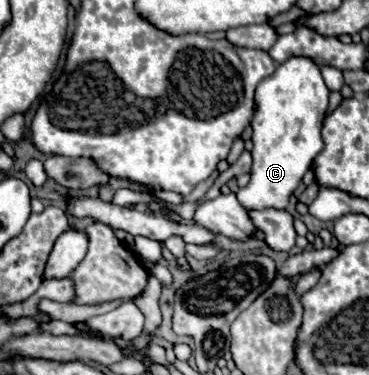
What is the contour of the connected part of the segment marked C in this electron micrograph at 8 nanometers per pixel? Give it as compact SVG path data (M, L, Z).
M290 57L288 61L284 61L274 75L270 75L268 79L264 79L264 83L260 83L260 87L256 87L256 115L252 119L252 157L254 157L254 165L250 171L250 183L242 189L236 191L236 199L238 203L248 209L286 209L290 195L294 193L294 189L298 187L298 183L302 181L304 173L312 167L312 161L316 159L316 155L322 151L324 143L320 137L320 129L322 129L322 121L328 109L328 87L322 79L320 69L316 67L316 63L308 57Z

